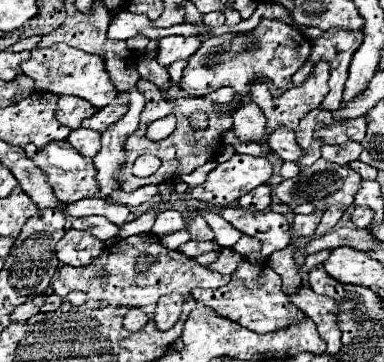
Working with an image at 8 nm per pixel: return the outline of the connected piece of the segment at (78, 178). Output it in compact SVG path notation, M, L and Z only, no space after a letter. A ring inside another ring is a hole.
M28 144L26 156L38 168L44 170L56 198L62 204L72 204L72 202L78 202L82 198L94 198L96 196L98 184L96 184L96 168L92 162L86 162L84 168L80 168L80 170L62 170L62 168L52 166L48 162L46 154L40 148L36 148L34 144L32 146Z

